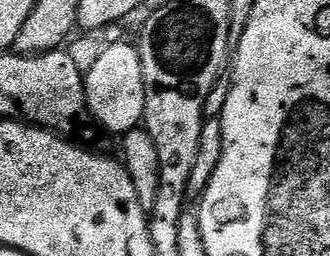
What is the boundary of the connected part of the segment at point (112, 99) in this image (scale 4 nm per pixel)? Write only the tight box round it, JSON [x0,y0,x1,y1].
[84,41,146,133]

